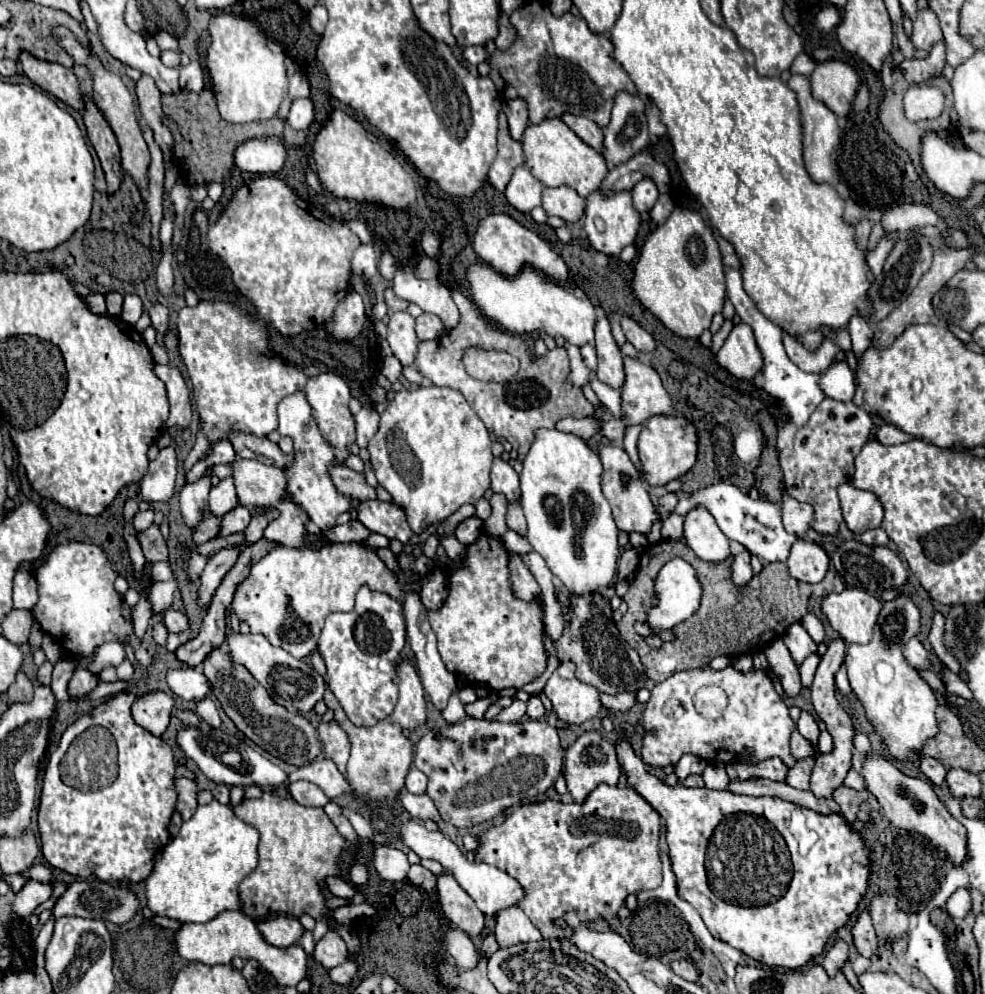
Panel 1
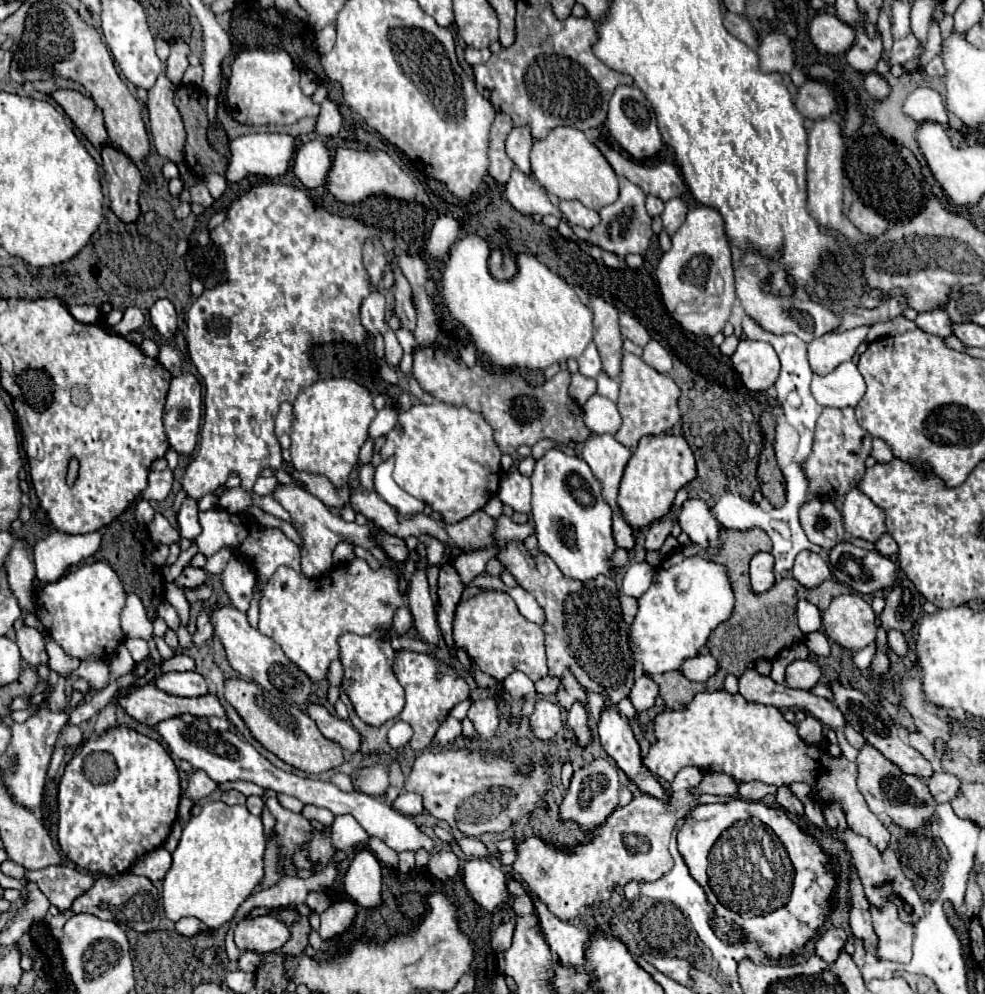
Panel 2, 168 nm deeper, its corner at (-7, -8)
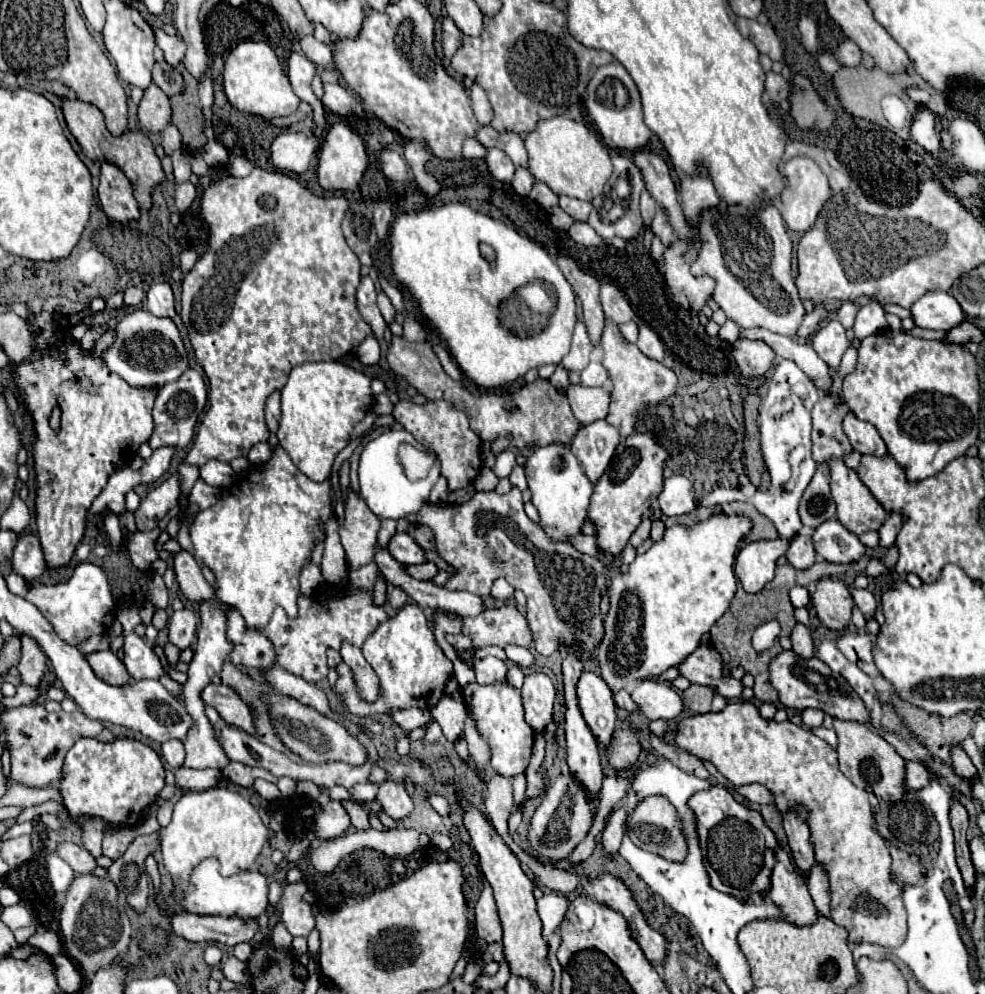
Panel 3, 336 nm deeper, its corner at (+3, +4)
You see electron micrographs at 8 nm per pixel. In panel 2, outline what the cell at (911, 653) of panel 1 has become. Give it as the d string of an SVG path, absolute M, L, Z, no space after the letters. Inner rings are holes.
M892 630L892 632L888 634L888 644L890 644L890 650L894 650L900 658L908 654L908 642L906 642L906 638L902 636L902 632Z

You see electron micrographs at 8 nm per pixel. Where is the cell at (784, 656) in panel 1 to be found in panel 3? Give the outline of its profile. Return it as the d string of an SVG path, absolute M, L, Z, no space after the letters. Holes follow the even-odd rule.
M796 624L792 630L792 650L802 656L802 658L812 658L814 656L814 642L810 636L810 630L804 624Z

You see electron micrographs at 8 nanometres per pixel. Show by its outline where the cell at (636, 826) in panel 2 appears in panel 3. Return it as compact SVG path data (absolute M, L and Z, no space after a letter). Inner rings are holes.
M650 796L646 800L642 800L638 804L638 808L634 810L628 826L632 826L632 838L636 842L636 846L658 854L670 862L682 862L688 854L688 842L682 830L682 822L676 814L676 808L664 798L664 796Z

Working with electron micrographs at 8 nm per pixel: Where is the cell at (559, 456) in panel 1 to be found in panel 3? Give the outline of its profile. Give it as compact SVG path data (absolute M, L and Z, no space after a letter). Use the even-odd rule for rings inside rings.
M548 444L536 448L526 462L528 488L532 490L532 504L540 512L540 526L554 540L566 542L566 536L580 534L580 526L588 518L592 482L582 472L576 456L564 444Z

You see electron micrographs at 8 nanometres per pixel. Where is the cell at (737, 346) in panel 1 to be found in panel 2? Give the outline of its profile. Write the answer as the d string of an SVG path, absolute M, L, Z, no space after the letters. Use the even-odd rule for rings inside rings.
M750 338L740 340L736 352L732 354L732 364L744 386L754 392L770 388L780 372L780 362L774 348L768 342Z

